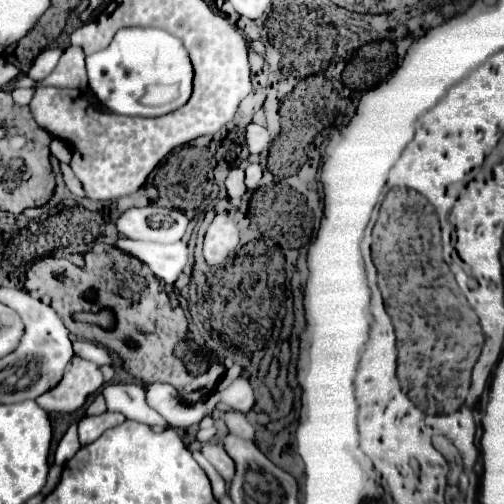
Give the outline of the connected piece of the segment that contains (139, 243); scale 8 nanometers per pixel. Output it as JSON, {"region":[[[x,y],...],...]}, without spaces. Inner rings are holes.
{"region":[[[117,238],[115,246],[123,252],[131,252],[133,258],[149,266],[149,270],[161,280],[165,280],[167,284],[173,284],[177,276],[183,272],[183,266],[187,264],[187,244],[185,242],[157,244],[157,242],[145,242],[145,240]]]}

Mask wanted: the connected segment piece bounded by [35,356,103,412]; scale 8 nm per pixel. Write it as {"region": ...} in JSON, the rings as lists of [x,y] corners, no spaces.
{"region":[[[73,356],[67,372],[51,392],[39,396],[35,402],[47,412],[75,412],[79,410],[87,396],[103,386],[103,374],[97,364]]]}

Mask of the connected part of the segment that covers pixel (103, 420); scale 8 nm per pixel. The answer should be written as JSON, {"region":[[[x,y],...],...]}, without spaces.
{"region":[[[105,412],[99,416],[83,416],[79,420],[79,440],[83,446],[95,442],[105,430],[119,426],[125,422],[123,414],[115,414],[115,412]]]}

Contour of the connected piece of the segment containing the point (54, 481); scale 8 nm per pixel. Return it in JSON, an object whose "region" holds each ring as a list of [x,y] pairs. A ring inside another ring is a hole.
{"region":[[[51,464],[49,468],[49,473],[47,476],[47,481],[44,488],[41,491],[41,494],[46,496],[52,492],[55,486],[58,484],[62,473],[62,467],[56,464]]]}

